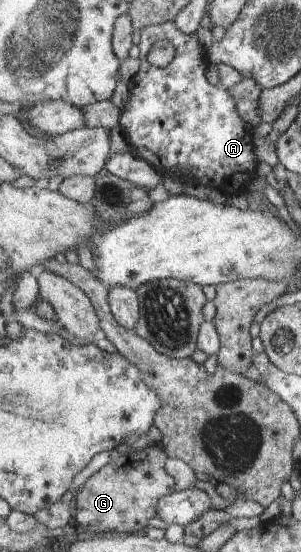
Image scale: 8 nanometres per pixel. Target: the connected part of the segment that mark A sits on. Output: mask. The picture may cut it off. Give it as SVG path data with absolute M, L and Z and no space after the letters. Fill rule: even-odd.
M166 22L165 24L151 25L148 26L147 29L143 29L139 48L140 70L133 77L133 85L135 85L135 87L131 89L131 97L122 110L122 115L120 117L120 127L124 131L123 136L125 140L129 141L127 144L130 152L135 156L147 161L155 170L159 171L159 173L162 173L163 175L178 176L183 182L187 182L189 184L201 185L210 189L215 188L221 193L224 193L226 196L246 193L246 191L251 189L251 186L257 178L257 175L259 175L259 160L256 155L254 137L249 125L247 125L242 119L242 115L238 113L238 106L235 105L235 99L233 98L233 95L229 93L229 90L222 86L219 87L219 85L215 86L213 83L209 83L209 79L207 79L207 67L209 67L208 55L207 51L203 49L201 43L198 41L198 37L193 34L183 33L183 31L177 27L175 22ZM164 39L171 42L176 54L171 63L169 63L164 69L159 69L159 67L154 67L151 65L151 63L149 63L149 51L151 51L151 47L155 45L155 41Z

